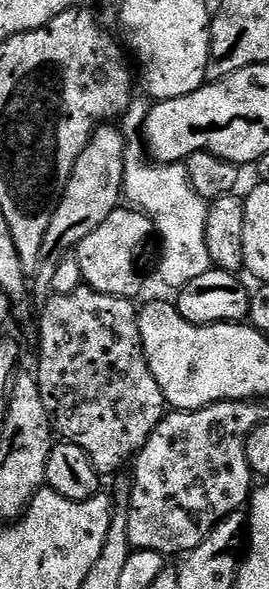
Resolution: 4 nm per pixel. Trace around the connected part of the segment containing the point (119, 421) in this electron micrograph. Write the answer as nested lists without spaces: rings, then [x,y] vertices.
[[[81,285],[67,295],[51,294],[49,298],[50,300],[42,307],[42,316],[39,314],[36,319],[36,324],[38,323],[38,371],[36,370],[36,378],[40,385],[40,397],[44,397],[44,405],[48,409],[50,422],[53,423],[55,432],[65,442],[80,445],[80,449],[84,449],[84,453],[88,453],[88,457],[92,461],[92,465],[98,470],[99,476],[106,477],[113,471],[120,470],[125,463],[127,466],[133,460],[138,450],[148,441],[152,429],[156,429],[156,425],[160,425],[160,421],[168,413],[166,398],[160,389],[160,385],[156,385],[156,377],[152,377],[152,369],[148,365],[140,341],[139,308],[133,307],[135,304],[129,299],[96,293],[92,288],[85,285]]]

